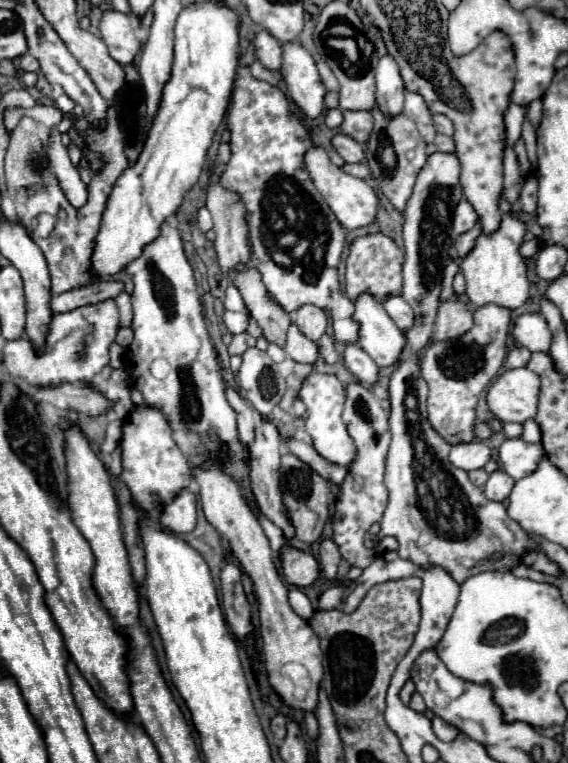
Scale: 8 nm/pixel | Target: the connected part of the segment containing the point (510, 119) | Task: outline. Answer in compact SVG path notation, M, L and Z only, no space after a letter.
M510 104L506 114L504 114L504 124L506 124L506 146L514 148L514 144L520 138L520 132L522 132L524 108L518 104Z

